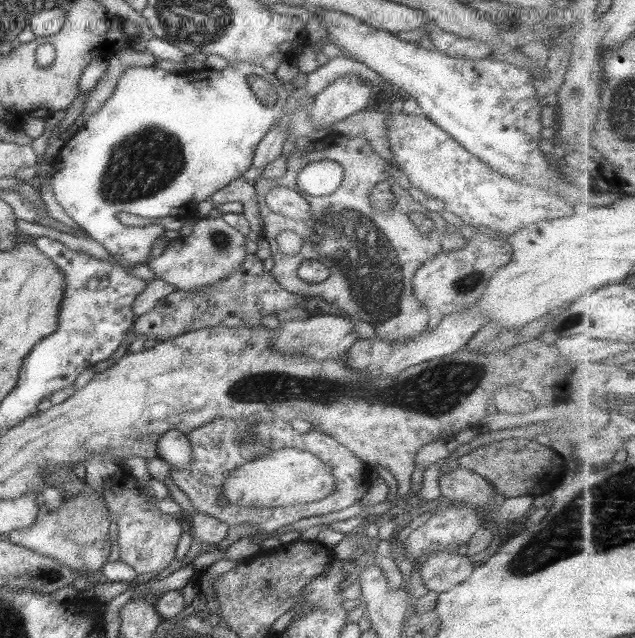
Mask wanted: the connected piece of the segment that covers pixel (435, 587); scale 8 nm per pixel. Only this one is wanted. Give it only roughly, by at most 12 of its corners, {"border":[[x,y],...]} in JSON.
{"border":[[432,552],[419,566],[429,592],[463,583],[474,566],[466,556]]}

